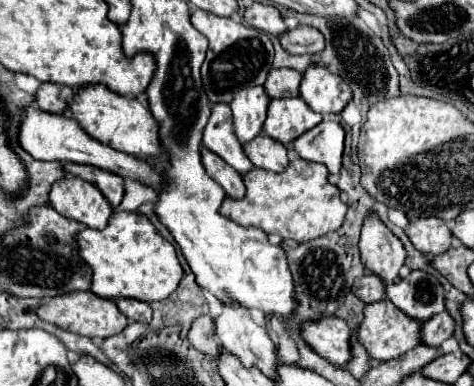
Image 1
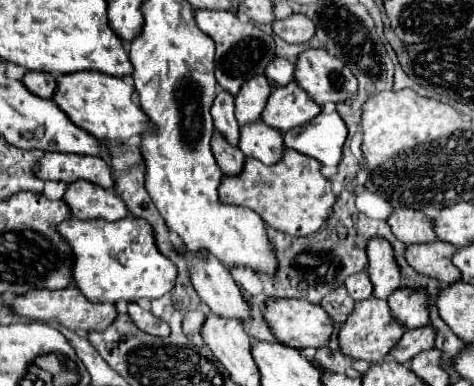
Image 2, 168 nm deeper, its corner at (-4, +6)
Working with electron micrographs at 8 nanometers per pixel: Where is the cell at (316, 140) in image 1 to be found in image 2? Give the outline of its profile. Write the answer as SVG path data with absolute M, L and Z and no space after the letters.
M319 113L311 123L293 127L283 135L285 147L317 159L321 165L337 165L347 137L347 127L337 113Z

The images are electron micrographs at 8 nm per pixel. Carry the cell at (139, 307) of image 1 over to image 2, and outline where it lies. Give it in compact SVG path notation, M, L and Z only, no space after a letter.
M129 303L129 317L147 335L153 335L153 337L169 337L169 333L171 333L167 323L163 323L157 317L153 317L151 311L141 309L137 303Z

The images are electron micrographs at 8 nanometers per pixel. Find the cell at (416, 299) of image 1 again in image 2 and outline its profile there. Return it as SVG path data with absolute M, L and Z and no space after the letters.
M403 287L391 293L387 303L391 307L391 315L395 317L395 321L399 321L405 329L417 329L429 325L425 293L417 293Z

